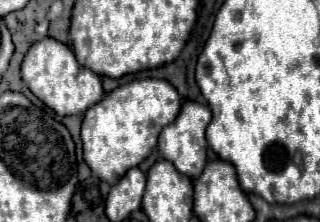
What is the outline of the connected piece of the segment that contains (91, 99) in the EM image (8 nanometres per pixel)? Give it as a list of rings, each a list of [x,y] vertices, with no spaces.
[[[44,38],[40,42],[34,42],[24,56],[20,72],[22,72],[24,84],[32,90],[32,94],[60,116],[84,114],[86,108],[90,108],[104,96],[102,78],[90,72],[88,68],[82,68],[72,48],[54,38]]]

